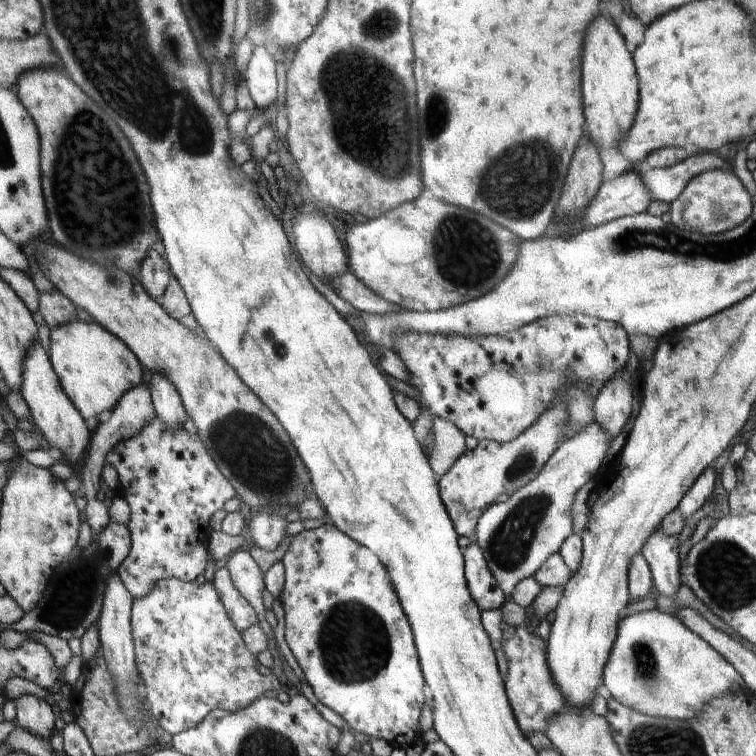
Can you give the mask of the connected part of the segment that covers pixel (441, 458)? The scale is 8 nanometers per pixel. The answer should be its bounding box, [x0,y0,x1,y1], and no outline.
[429,418,466,477]

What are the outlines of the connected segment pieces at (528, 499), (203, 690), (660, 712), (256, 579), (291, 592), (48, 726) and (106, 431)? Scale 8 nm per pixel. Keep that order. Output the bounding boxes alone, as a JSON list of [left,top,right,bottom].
[[472,420,612,597],[131,580,280,736],[603,608,744,721],[225,549,275,638],[281,524,424,750],[16,693,62,738],[82,383,155,497]]

